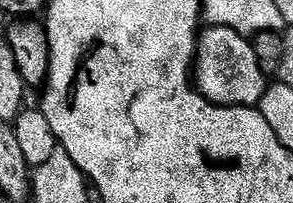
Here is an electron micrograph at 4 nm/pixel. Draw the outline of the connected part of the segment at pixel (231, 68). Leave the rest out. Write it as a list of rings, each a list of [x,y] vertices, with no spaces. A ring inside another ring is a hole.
[[[208,26],[199,36],[195,53],[193,79],[197,89],[218,107],[255,107],[267,92],[269,80],[264,64],[259,62],[255,44],[248,36],[228,27]]]

